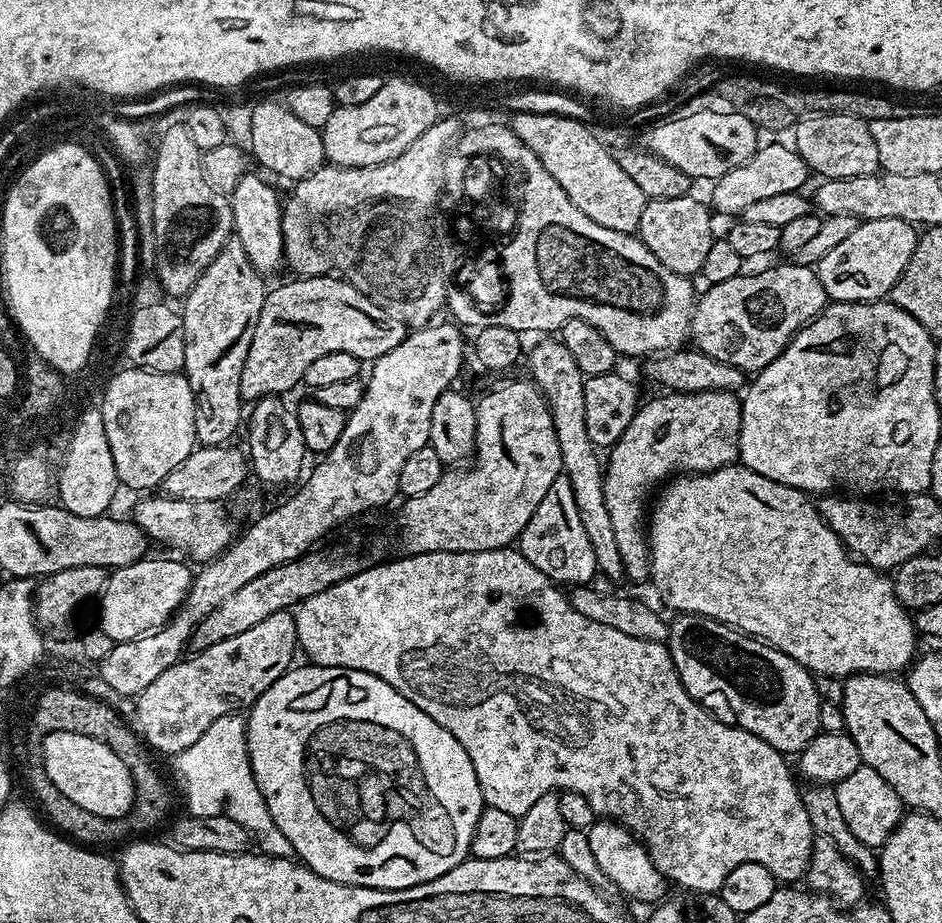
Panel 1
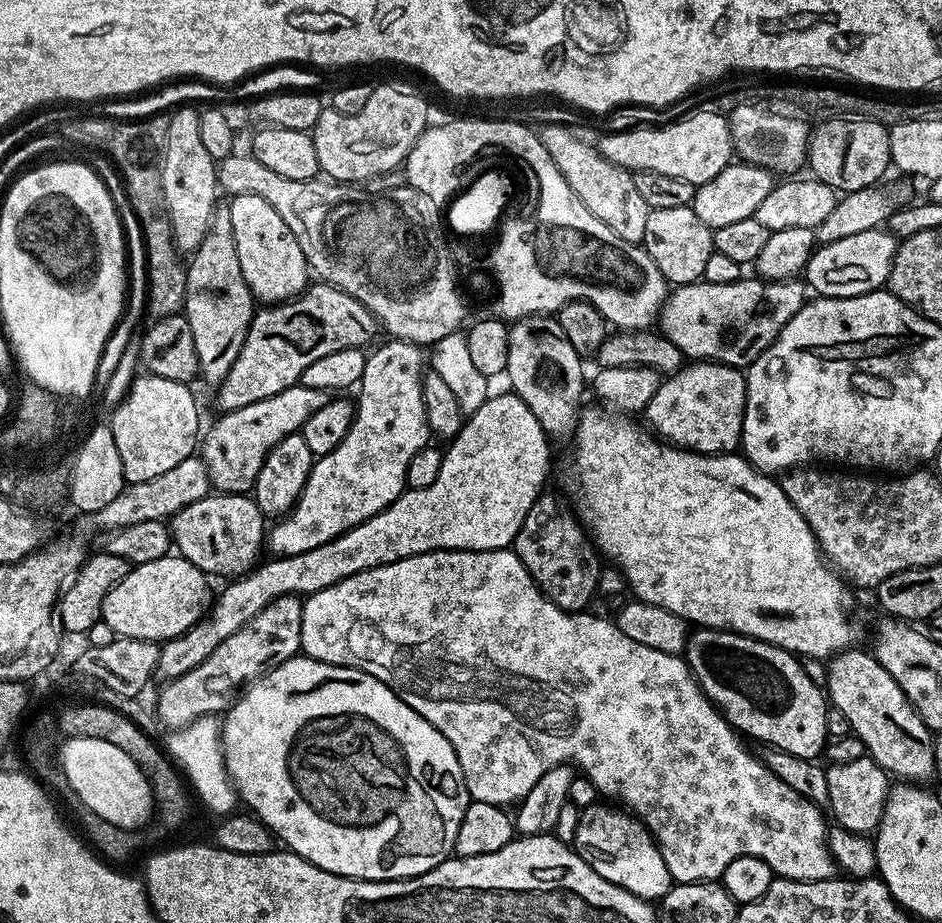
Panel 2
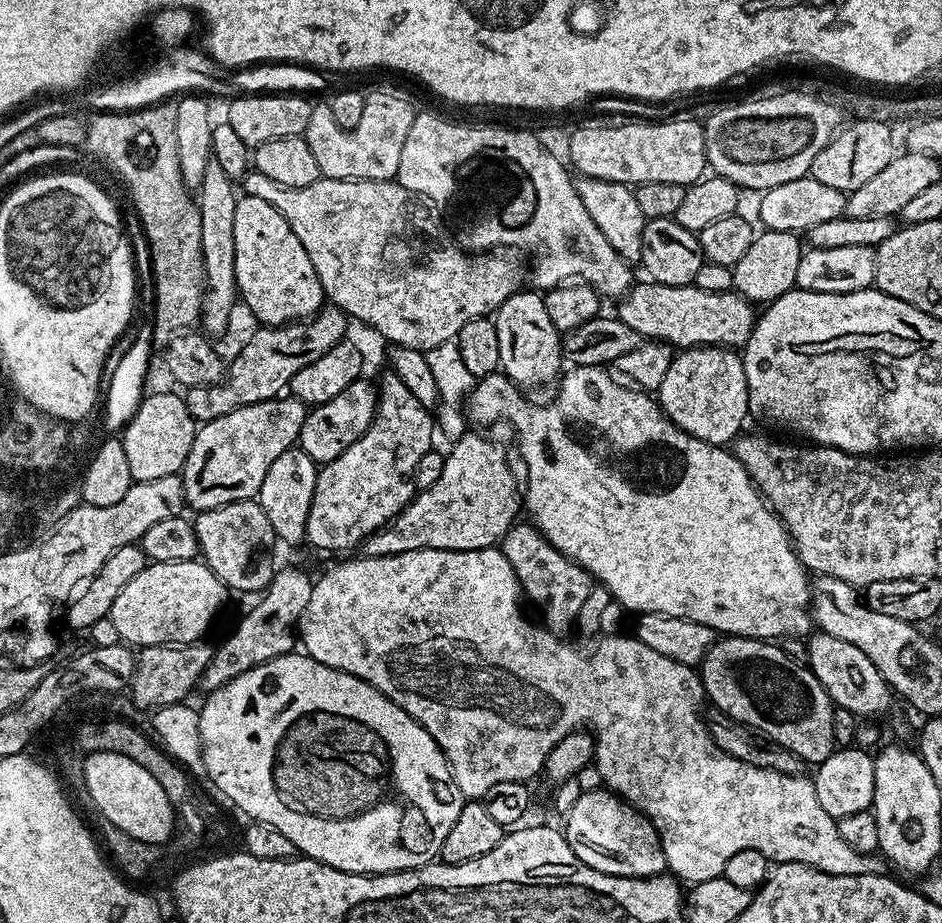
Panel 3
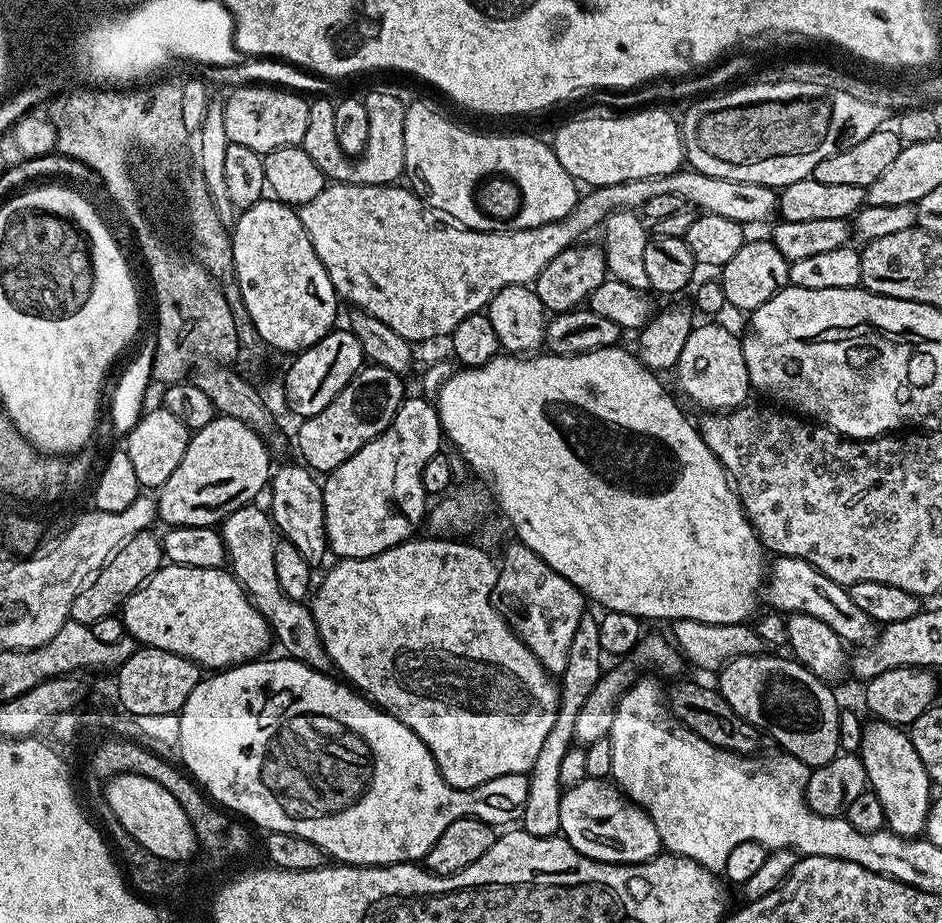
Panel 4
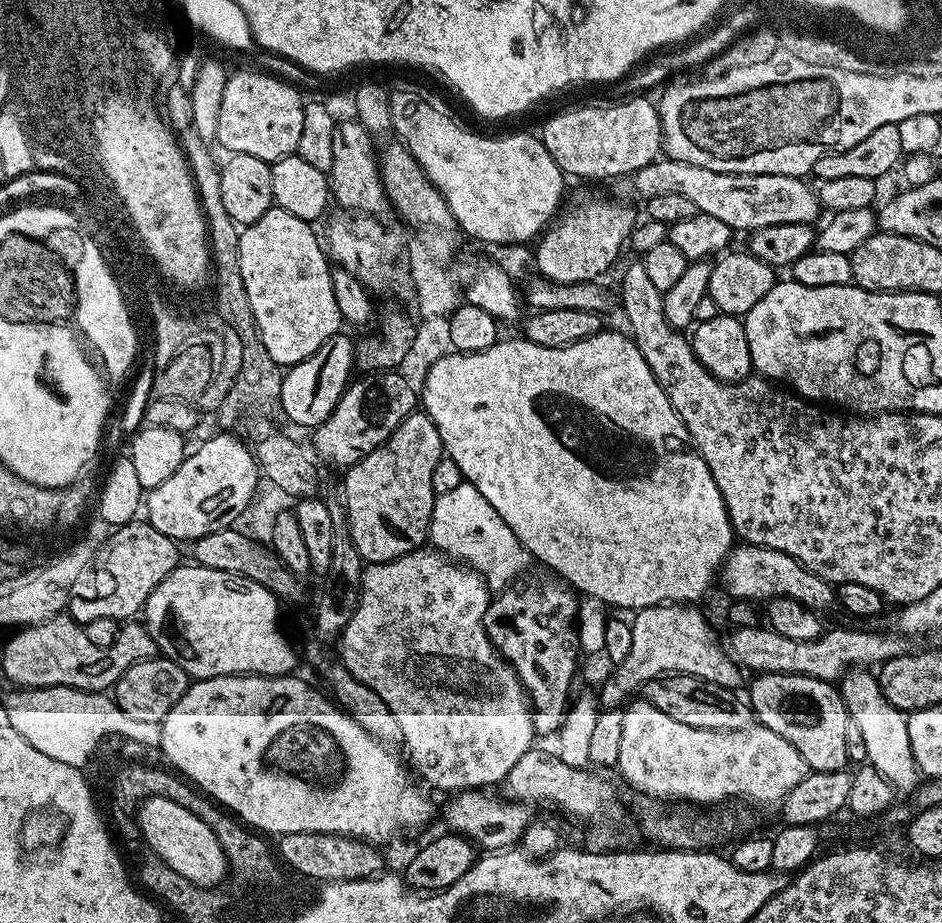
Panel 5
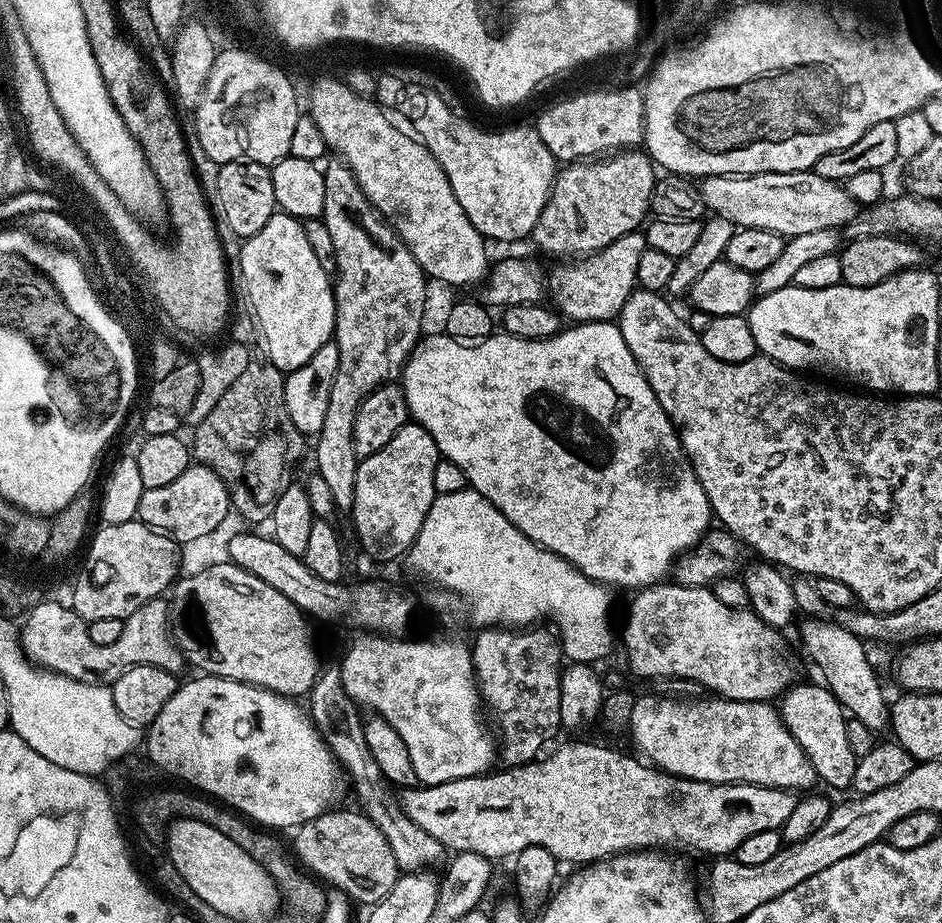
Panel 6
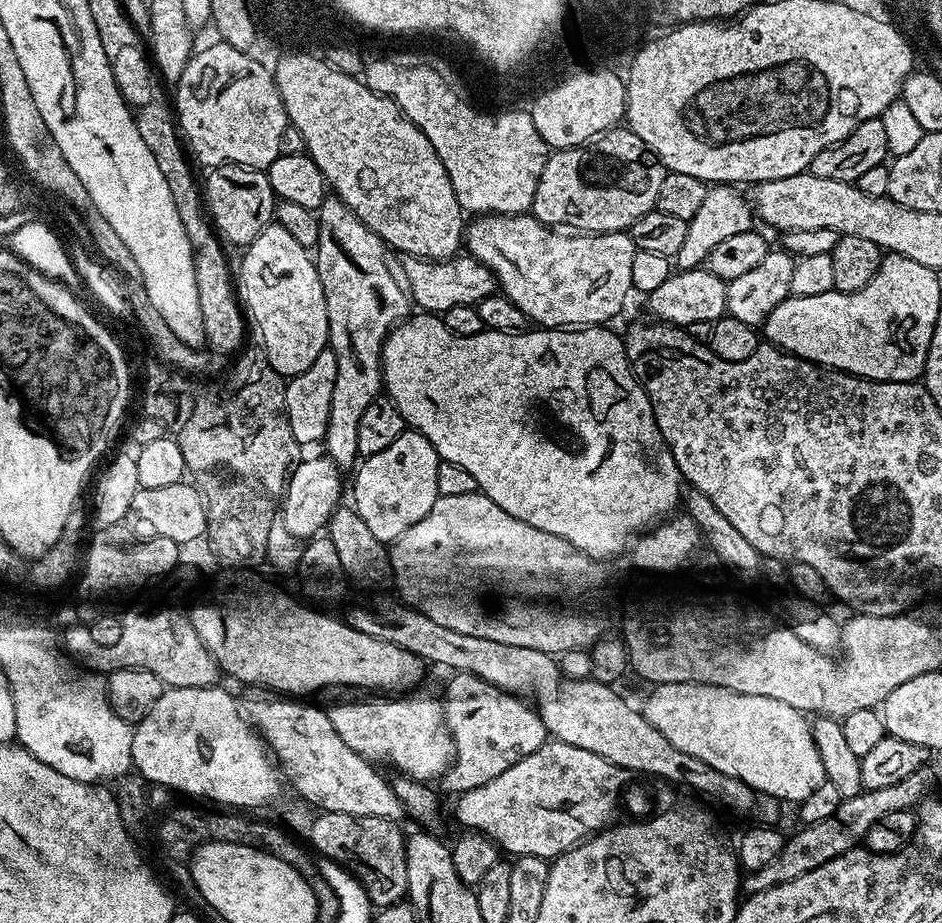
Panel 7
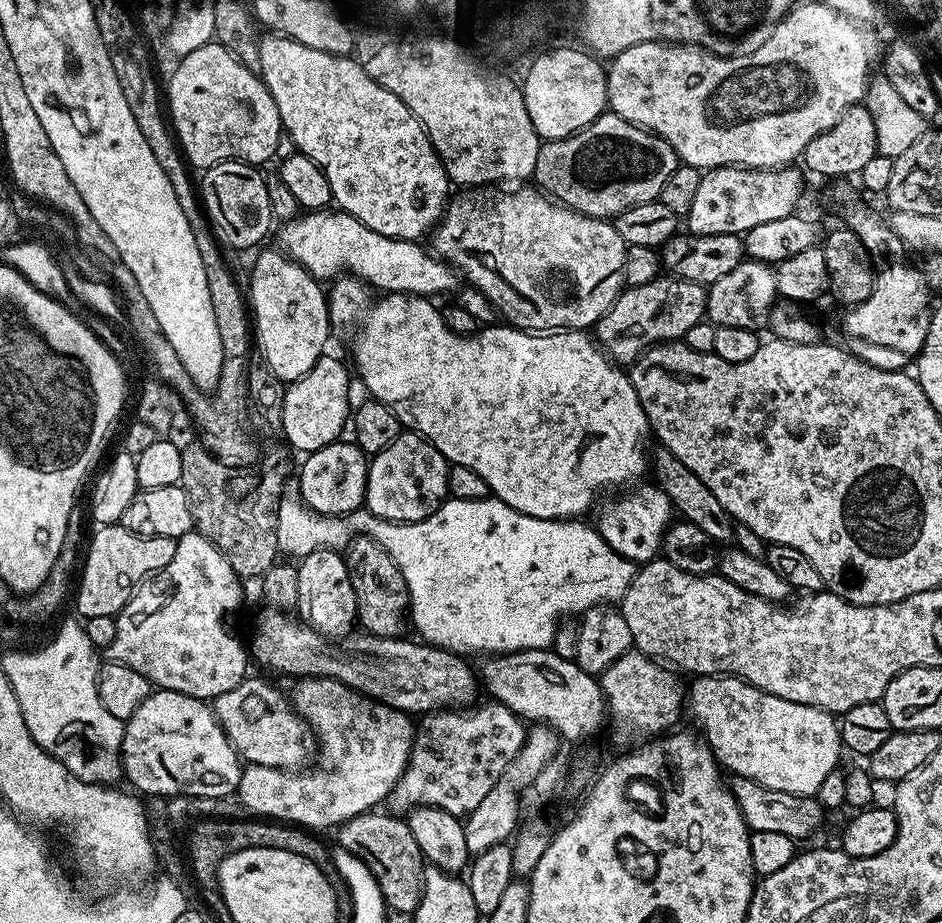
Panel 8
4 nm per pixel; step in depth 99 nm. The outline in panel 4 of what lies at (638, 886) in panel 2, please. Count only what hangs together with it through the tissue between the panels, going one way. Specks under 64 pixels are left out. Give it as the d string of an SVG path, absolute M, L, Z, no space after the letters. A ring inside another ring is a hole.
M586 779L578 782L578 786L563 789L562 835L570 842L570 846L579 848L586 858L607 864L641 864L661 855L662 852L658 826L654 826L654 822L643 808L628 799L615 783L607 779Z

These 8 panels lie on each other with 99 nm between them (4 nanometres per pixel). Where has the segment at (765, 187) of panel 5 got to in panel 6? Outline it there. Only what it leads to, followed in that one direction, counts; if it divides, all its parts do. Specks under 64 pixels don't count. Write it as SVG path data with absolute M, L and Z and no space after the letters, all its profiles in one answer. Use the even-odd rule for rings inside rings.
M814 170L807 172L763 172L753 176L706 176L699 181L698 187L705 209L712 216L729 220L737 229L757 228L774 230L785 238L798 234L811 234L813 230L827 228L843 229L858 215L858 205L849 198L844 188L835 180L822 178Z

